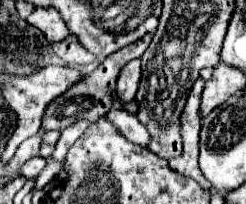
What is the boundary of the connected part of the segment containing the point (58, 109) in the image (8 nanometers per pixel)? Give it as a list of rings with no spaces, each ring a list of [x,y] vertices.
[[[151,34],[143,36],[141,40],[137,40],[131,46],[125,46],[121,52],[115,52],[113,56],[107,56],[97,66],[97,70],[93,70],[83,80],[79,80],[73,88],[69,88],[69,92],[63,92],[61,96],[57,96],[57,100],[53,100],[53,104],[49,104],[49,108],[45,110],[45,120],[41,120],[41,124],[45,126],[45,130],[63,130],[63,128],[67,128],[69,124],[73,124],[73,122],[77,122],[81,118],[85,118],[89,122],[95,122],[99,116],[105,116],[111,110],[111,106],[113,106],[113,98],[111,98],[113,92],[111,90],[115,90],[115,78],[117,78],[117,74],[127,64],[127,60],[141,58],[143,52],[147,50],[149,42],[151,42]]]

